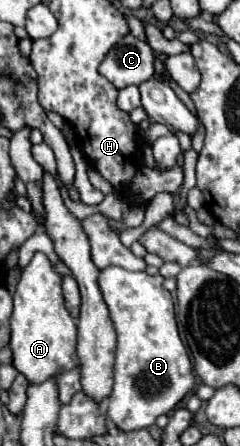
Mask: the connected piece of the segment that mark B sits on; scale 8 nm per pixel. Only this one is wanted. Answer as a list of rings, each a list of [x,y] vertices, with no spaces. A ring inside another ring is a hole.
[[[108,266],[100,270],[98,276],[98,286],[118,336],[108,418],[120,430],[152,426],[160,414],[172,412],[196,384],[189,352],[178,334],[172,294],[162,284],[164,278],[160,274],[150,276],[146,272],[130,272],[120,266]]]

